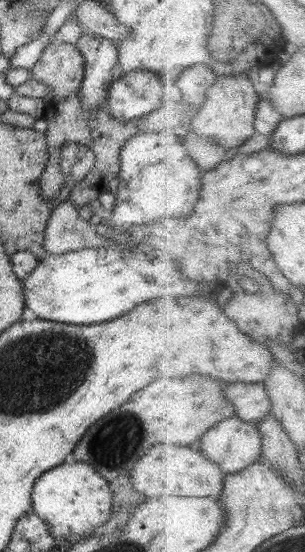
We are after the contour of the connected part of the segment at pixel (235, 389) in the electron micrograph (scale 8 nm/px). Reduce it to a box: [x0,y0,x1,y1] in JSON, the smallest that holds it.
[226,382,273,422]

